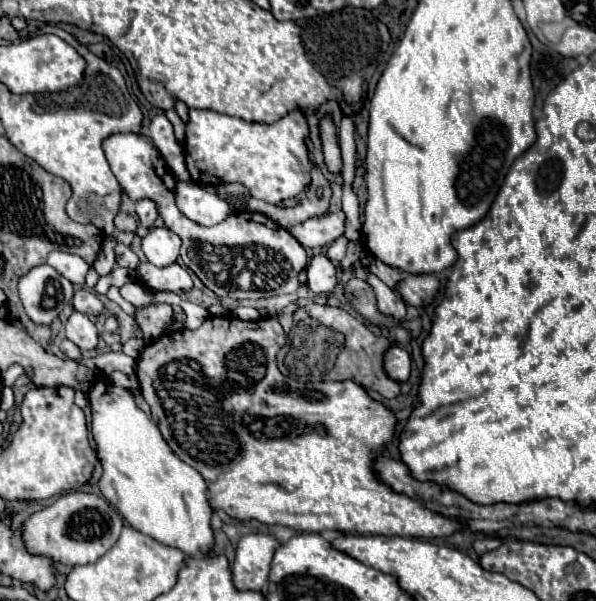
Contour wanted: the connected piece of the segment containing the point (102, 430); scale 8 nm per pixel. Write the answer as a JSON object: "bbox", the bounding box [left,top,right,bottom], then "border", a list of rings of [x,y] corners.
{"bbox":[88,379,214,557],"border":[[[102,379],[96,381],[96,385],[90,389],[88,401],[92,407],[92,435],[98,445],[100,461],[104,467],[100,487],[112,487],[114,491],[114,495],[108,497],[110,505],[114,505],[114,509],[128,521],[130,527],[142,531],[144,535],[150,535],[152,539],[158,539],[158,543],[176,547],[190,557],[206,555],[214,547],[214,533],[210,525],[212,507],[206,499],[206,483],[202,475],[194,471],[190,465],[182,463],[182,459],[178,459],[174,451],[170,451],[168,443],[158,431],[158,425],[136,405],[130,391]]]}

